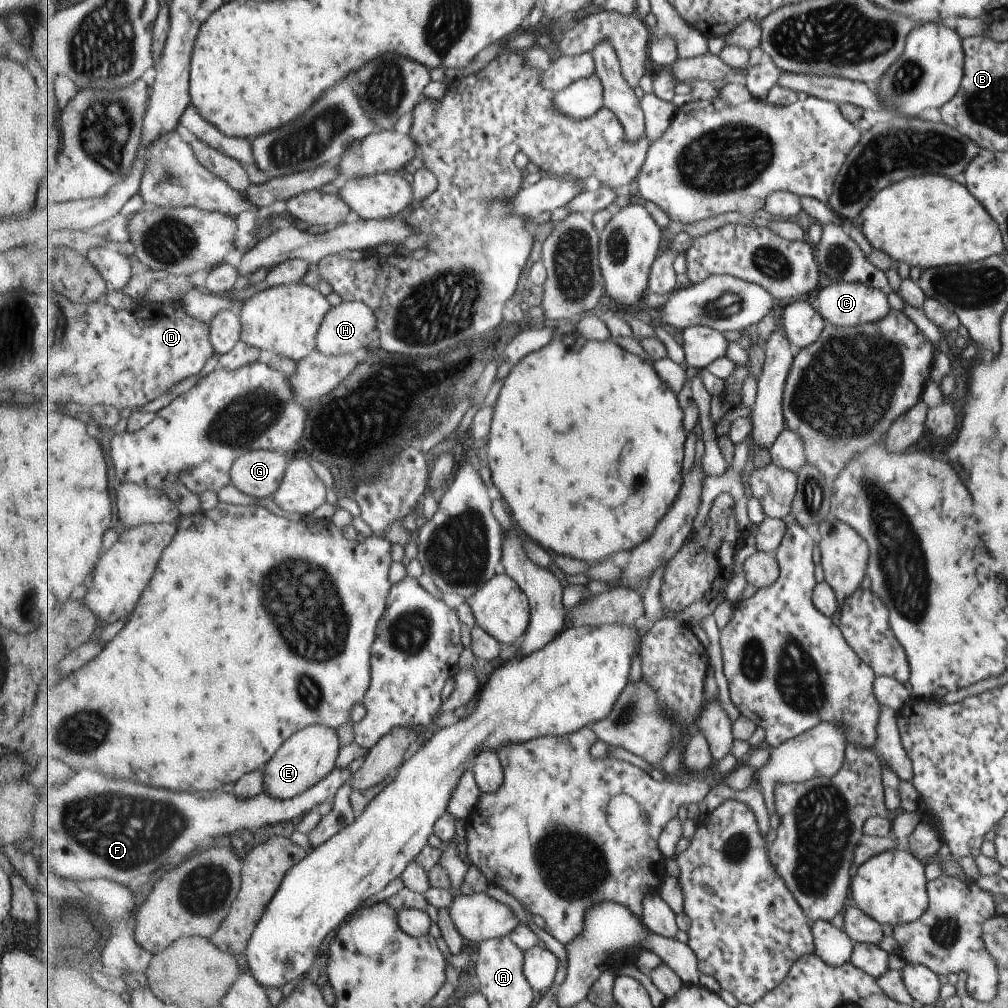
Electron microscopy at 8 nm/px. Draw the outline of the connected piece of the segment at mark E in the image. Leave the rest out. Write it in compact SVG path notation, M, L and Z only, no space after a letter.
M312 724L288 738L278 753L264 768L264 790L281 800L292 799L321 782L338 766L341 744L336 728L326 724Z

